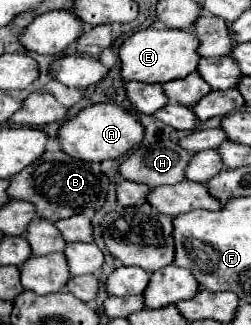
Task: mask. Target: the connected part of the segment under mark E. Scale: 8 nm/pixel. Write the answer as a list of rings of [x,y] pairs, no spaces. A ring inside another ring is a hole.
[[[153,27],[145,31],[137,31],[131,35],[119,49],[121,57],[121,73],[125,81],[145,81],[145,83],[167,83],[173,79],[187,77],[197,71],[197,61],[201,55],[197,53],[199,39],[193,31],[185,29],[169,29],[169,27]]]

